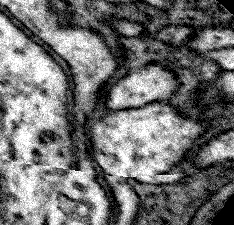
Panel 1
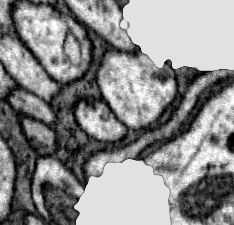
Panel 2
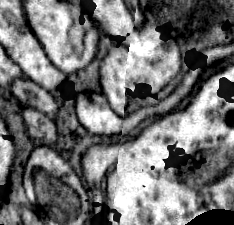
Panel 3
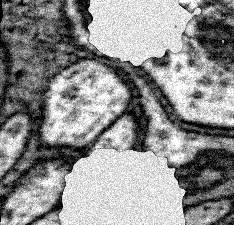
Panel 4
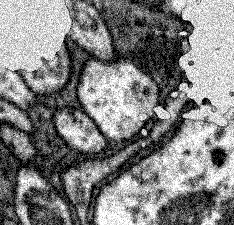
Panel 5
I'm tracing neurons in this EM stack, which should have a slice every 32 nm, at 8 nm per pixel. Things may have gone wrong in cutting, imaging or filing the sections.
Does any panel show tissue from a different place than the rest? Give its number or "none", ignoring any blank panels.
none

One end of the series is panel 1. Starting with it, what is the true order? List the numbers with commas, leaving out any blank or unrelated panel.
1, 4, 5, 2, 3

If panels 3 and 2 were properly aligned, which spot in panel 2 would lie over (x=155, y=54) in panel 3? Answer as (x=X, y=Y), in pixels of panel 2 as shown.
(x=153, y=84)

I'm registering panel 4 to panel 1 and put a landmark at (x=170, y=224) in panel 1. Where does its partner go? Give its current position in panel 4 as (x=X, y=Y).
(x=30, y=42)

